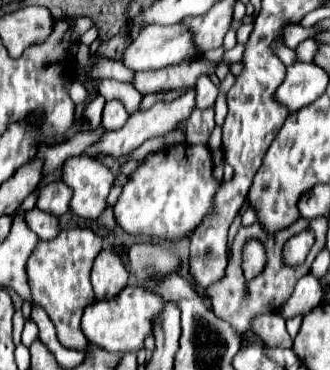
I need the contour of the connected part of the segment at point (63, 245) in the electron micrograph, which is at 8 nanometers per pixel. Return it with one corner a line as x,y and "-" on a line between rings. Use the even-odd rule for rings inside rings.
72,227
62,229
60,235
56,235
56,239
52,241
40,241
36,251
28,259
28,285
32,291
32,299
38,307
42,307
48,313
56,327
58,341
66,349
88,347
88,339
80,329
80,319
84,309
96,301
90,283
90,269
104,245
104,239
96,235
92,229

